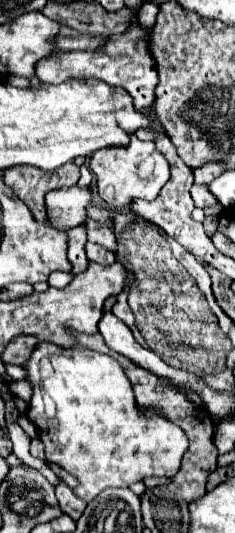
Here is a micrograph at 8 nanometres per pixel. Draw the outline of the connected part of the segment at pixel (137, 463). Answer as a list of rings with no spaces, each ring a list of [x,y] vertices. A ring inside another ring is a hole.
[[[42,341],[40,347],[36,347],[36,351],[32,353],[32,359],[30,359],[30,363],[26,365],[26,369],[28,369],[28,379],[32,381],[32,389],[34,389],[34,395],[32,395],[30,409],[28,409],[26,417],[28,417],[32,423],[36,423],[36,427],[40,429],[40,431],[38,431],[38,437],[40,437],[42,443],[46,445],[46,461],[60,465],[60,467],[66,469],[72,477],[78,479],[78,487],[74,489],[76,497],[80,497],[80,499],[84,499],[84,501],[88,503],[88,501],[92,501],[98,493],[102,493],[102,491],[108,489],[108,487],[130,487],[132,483],[144,481],[146,477],[168,477],[168,479],[170,479],[170,477],[174,477],[174,475],[178,473],[182,455],[184,455],[186,449],[188,449],[188,437],[184,435],[184,431],[182,431],[178,425],[174,425],[172,421],[168,421],[158,409],[154,409],[154,411],[138,409],[136,399],[134,399],[132,385],[130,385],[124,369],[120,367],[120,363],[118,363],[116,359],[112,359],[112,357],[108,357],[108,355],[102,355],[102,353],[98,353],[98,351],[92,351],[92,349],[76,349],[76,347],[72,347],[72,349],[64,351],[62,347],[56,347],[54,343],[44,343],[44,341]],[[44,393],[47,394],[56,405],[56,419],[48,419],[48,417],[46,417],[43,400]]]

